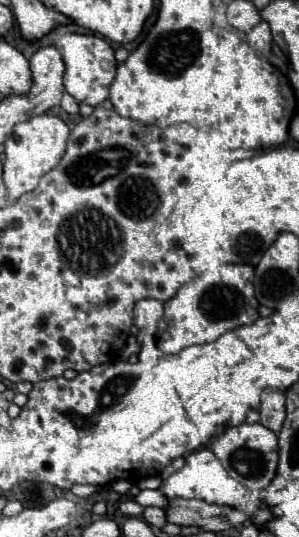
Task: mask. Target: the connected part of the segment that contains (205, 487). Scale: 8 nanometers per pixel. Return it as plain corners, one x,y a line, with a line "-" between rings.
206,447
188,453
184,467
164,481
162,491
170,499
177,497
183,499
197,498
210,501
210,503
220,503
220,505
234,505
238,511
246,509
248,495
250,495
250,491
240,481
232,479
226,473
226,469
220,465
220,461
216,459
216,455
210,449
206,449

